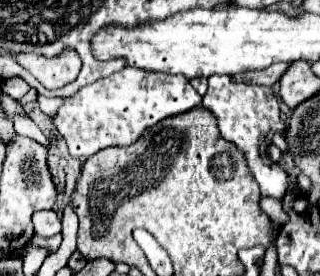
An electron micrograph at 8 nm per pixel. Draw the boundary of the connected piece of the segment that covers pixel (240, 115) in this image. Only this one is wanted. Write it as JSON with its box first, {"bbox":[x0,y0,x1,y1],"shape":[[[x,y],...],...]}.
{"bbox":[203,76,289,198],"shape":[[[209,76],[209,88],[203,96],[203,108],[207,108],[215,116],[221,136],[245,154],[247,168],[259,182],[261,194],[281,198],[289,186],[289,174],[267,156],[271,136],[285,128],[285,122],[279,118],[279,102],[273,90],[267,86],[235,84],[229,80],[229,76]]]}

